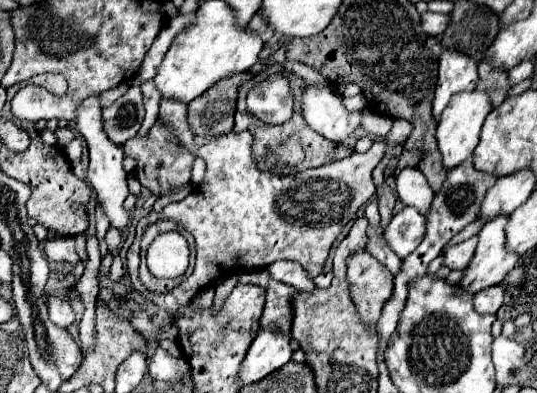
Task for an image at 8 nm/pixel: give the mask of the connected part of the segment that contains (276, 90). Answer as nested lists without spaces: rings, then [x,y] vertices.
[[[271,74],[247,94],[247,110],[267,122],[283,124],[293,114],[293,92],[283,74]]]

